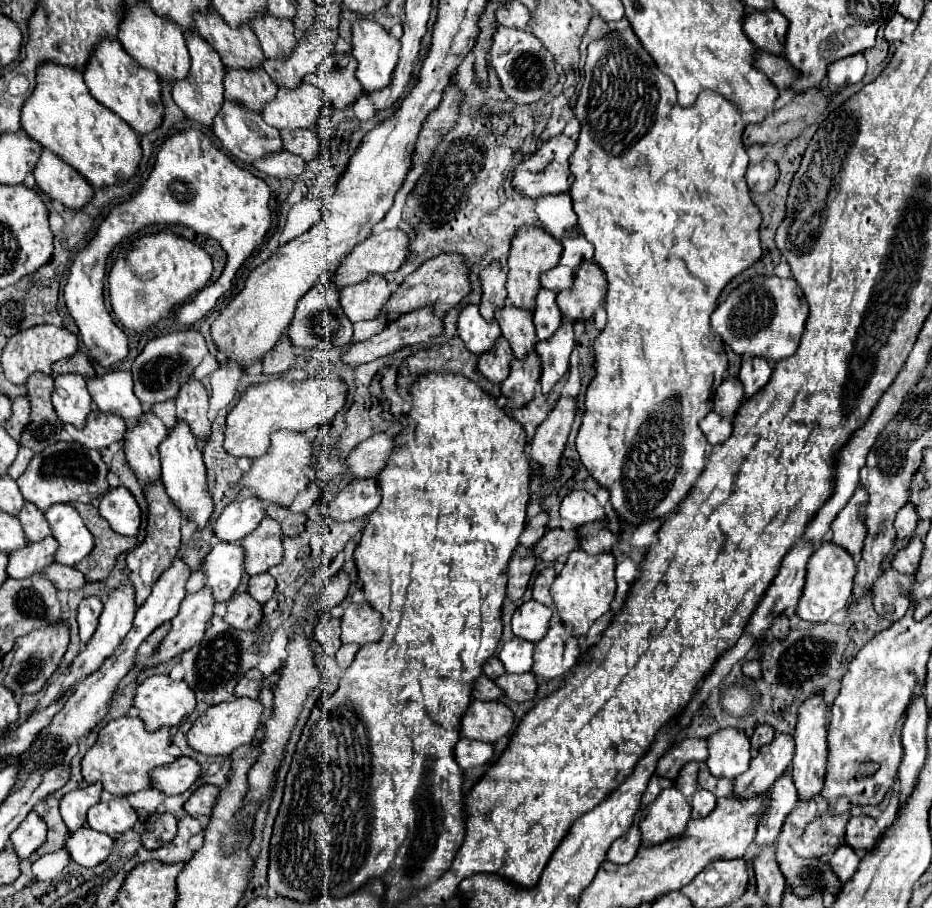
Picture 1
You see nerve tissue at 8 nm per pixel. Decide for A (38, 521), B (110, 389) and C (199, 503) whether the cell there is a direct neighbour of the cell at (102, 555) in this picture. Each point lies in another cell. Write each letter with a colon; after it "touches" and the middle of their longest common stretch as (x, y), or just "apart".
A: apart
B: apart
C: apart

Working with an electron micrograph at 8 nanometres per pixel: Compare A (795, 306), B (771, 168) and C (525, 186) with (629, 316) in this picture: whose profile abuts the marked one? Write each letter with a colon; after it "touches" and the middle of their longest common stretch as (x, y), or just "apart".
A: touches (711, 327)
B: touches (745, 179)
C: touches (569, 165)

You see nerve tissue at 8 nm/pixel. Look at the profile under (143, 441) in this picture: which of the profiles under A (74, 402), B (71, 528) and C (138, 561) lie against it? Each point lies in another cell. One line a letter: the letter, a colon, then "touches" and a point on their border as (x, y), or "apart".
A: apart
B: apart
C: touches (152, 482)

